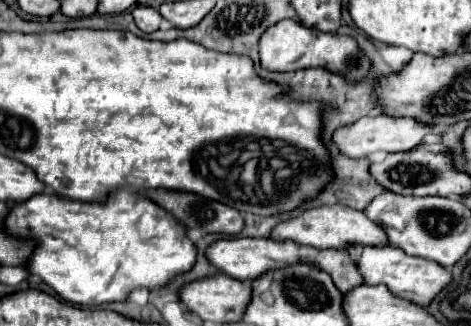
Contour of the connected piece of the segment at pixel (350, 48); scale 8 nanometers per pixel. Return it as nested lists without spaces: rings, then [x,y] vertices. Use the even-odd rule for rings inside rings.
[[[282,19],[270,25],[262,33],[258,41],[258,49],[260,49],[260,65],[268,71],[296,71],[296,69],[306,69],[306,67],[328,67],[332,71],[346,75],[350,81],[356,81],[356,79],[366,77],[368,67],[370,67],[370,61],[360,53],[352,37],[306,29],[294,19]]]

